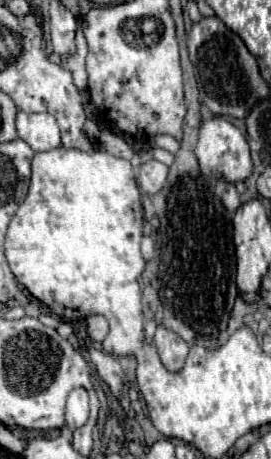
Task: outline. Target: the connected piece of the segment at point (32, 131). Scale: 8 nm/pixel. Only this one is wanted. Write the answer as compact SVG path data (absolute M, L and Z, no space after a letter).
M17 113L17 133L33 151L51 151L61 147L59 125L49 113Z

